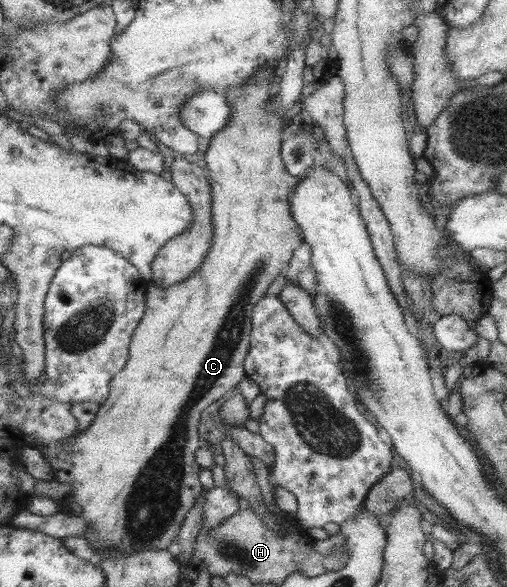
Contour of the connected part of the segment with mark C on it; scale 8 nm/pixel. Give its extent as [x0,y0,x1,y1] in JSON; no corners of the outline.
[44,66,303,553]

